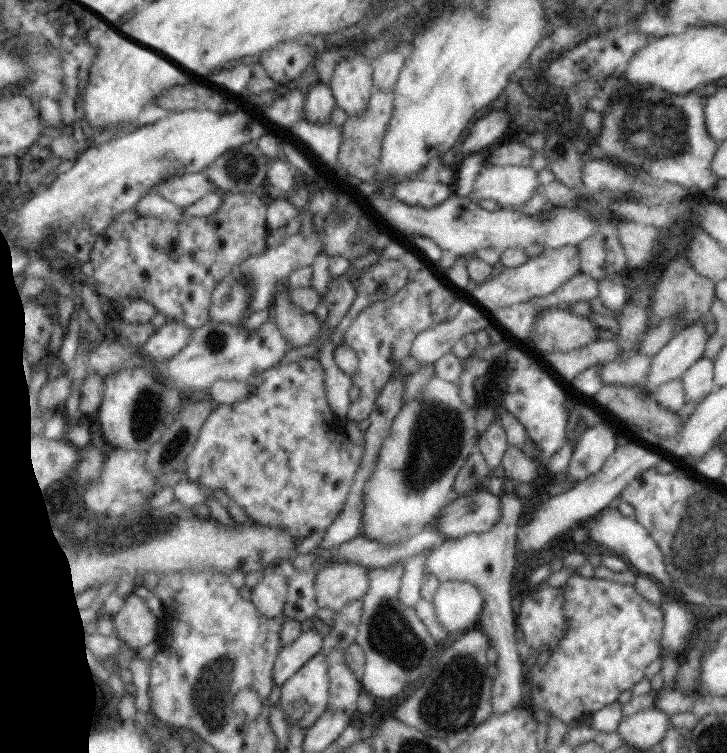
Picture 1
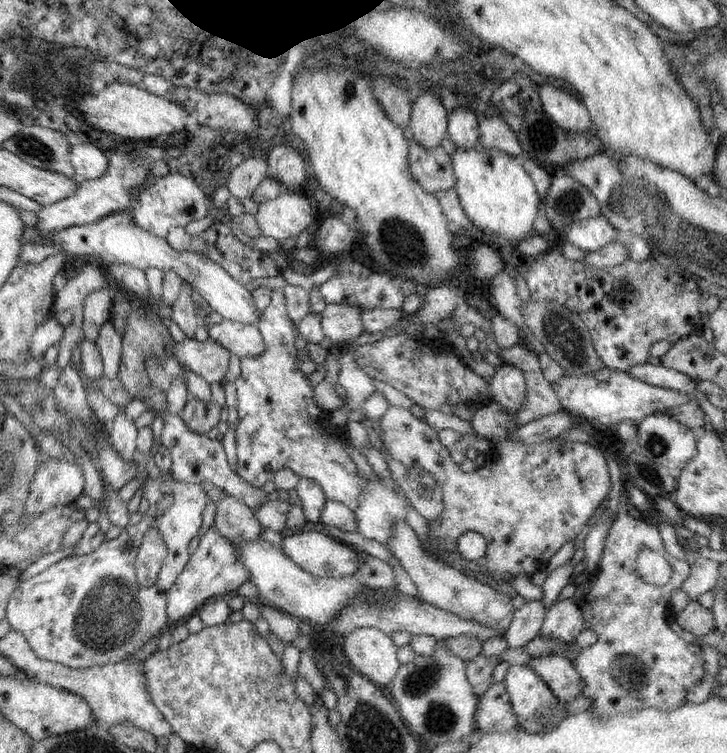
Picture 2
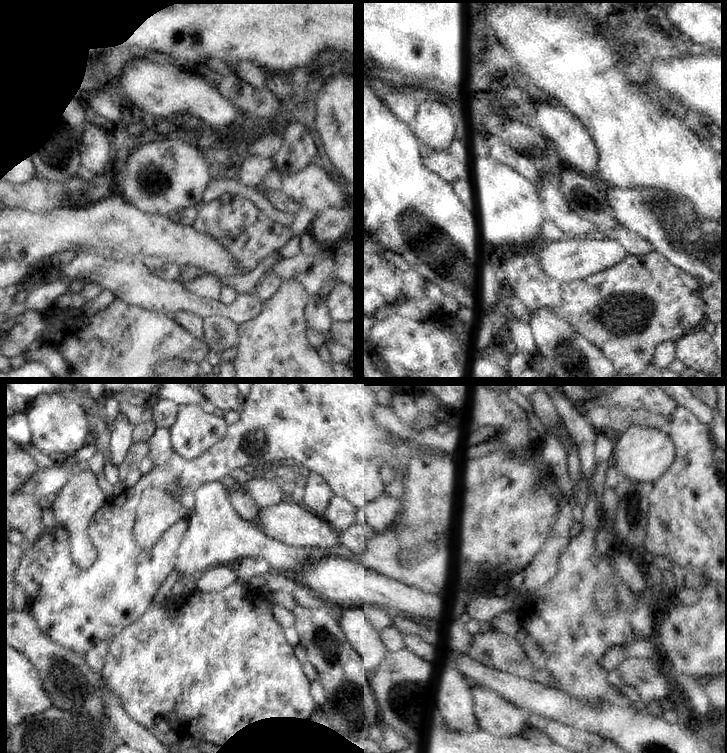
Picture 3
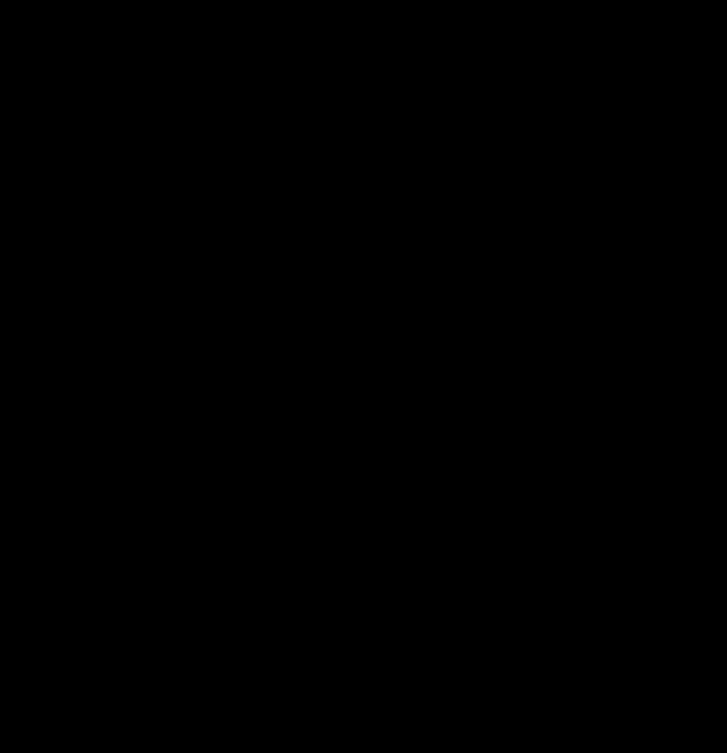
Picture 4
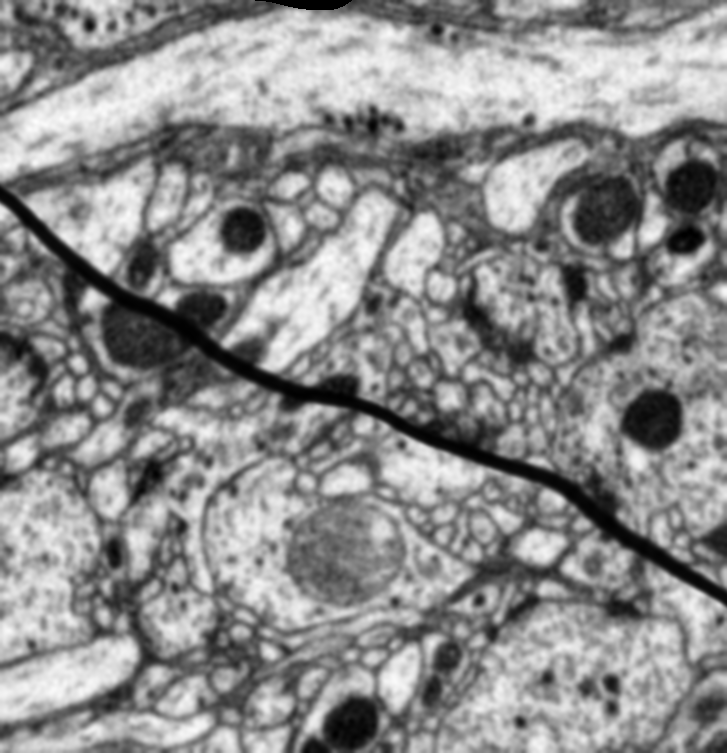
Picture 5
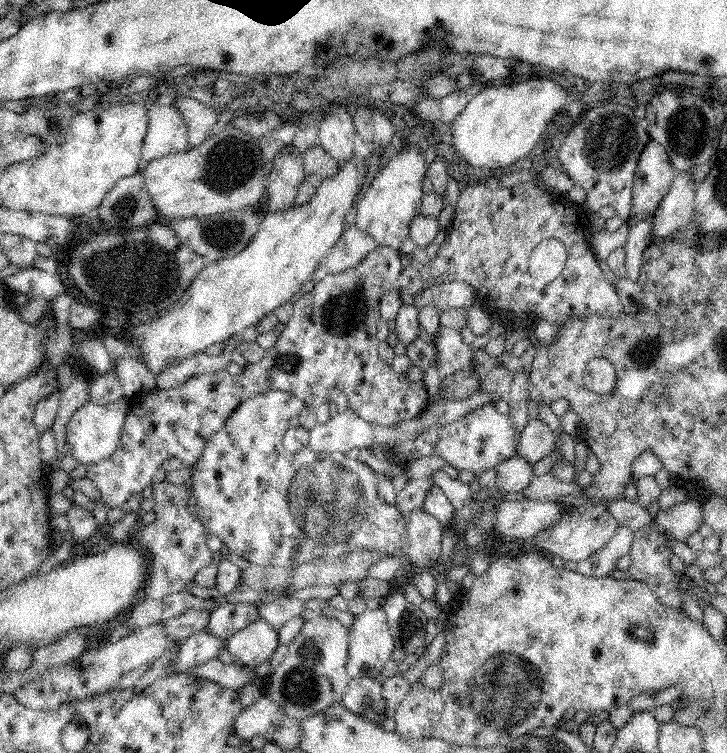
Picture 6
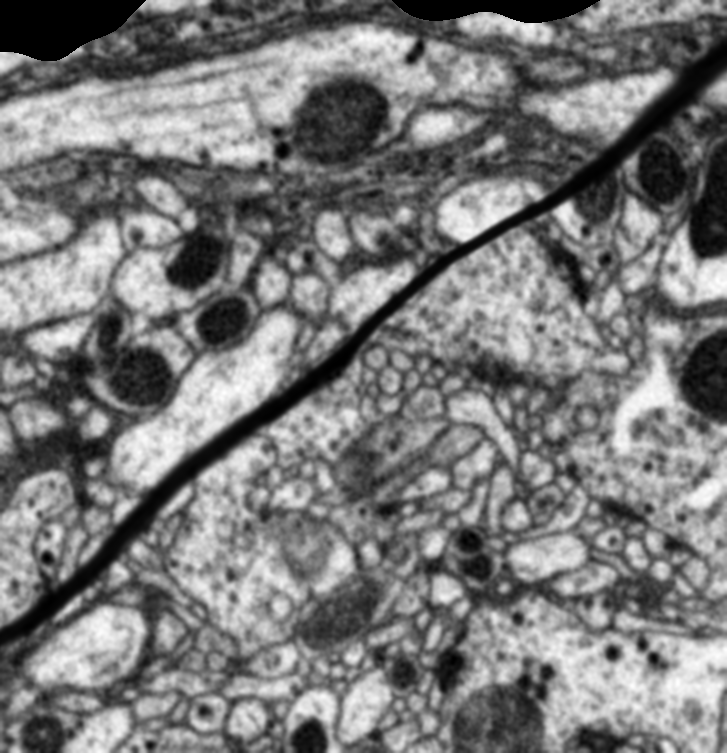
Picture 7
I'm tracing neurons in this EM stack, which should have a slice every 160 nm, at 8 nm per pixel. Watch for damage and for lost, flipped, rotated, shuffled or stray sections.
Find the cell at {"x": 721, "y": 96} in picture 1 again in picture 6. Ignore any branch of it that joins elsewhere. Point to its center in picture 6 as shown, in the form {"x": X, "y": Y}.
{"x": 654, "y": 174}

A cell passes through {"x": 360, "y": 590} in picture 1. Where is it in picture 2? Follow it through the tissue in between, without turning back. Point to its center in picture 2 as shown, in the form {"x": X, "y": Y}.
{"x": 445, "y": 588}

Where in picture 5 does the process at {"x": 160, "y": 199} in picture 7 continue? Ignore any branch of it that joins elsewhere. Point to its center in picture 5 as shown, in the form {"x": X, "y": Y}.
{"x": 203, "y": 194}

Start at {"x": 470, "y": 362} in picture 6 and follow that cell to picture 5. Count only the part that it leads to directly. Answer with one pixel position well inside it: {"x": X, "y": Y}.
{"x": 452, "y": 397}

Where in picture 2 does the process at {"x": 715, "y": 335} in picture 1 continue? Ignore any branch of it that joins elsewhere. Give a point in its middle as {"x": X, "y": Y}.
{"x": 96, "y": 310}

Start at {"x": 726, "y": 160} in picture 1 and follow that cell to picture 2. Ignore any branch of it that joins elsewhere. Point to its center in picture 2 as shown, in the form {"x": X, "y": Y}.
{"x": 1, "y": 167}

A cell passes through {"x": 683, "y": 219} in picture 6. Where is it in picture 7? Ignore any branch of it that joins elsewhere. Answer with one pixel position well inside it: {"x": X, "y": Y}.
{"x": 631, "y": 278}

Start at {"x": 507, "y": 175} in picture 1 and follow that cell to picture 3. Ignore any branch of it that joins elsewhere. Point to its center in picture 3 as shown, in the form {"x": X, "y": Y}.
{"x": 310, "y": 186}

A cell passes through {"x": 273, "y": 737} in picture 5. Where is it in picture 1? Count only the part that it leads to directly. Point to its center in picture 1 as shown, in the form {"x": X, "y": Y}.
{"x": 346, "y": 688}

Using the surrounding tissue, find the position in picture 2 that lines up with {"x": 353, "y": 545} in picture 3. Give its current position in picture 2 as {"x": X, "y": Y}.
{"x": 349, "y": 563}

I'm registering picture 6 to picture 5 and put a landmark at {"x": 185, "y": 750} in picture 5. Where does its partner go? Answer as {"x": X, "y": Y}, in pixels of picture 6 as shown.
{"x": 163, "y": 686}

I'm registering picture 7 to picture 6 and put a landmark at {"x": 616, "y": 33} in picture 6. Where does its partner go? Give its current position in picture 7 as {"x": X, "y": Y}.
{"x": 623, "y": 120}

